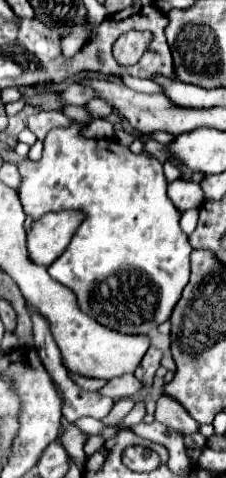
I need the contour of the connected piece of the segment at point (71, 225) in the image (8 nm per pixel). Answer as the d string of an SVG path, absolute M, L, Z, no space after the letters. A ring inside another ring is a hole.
M59 211L35 219L27 231L29 259L45 267L51 265L65 251L83 217L81 211Z

